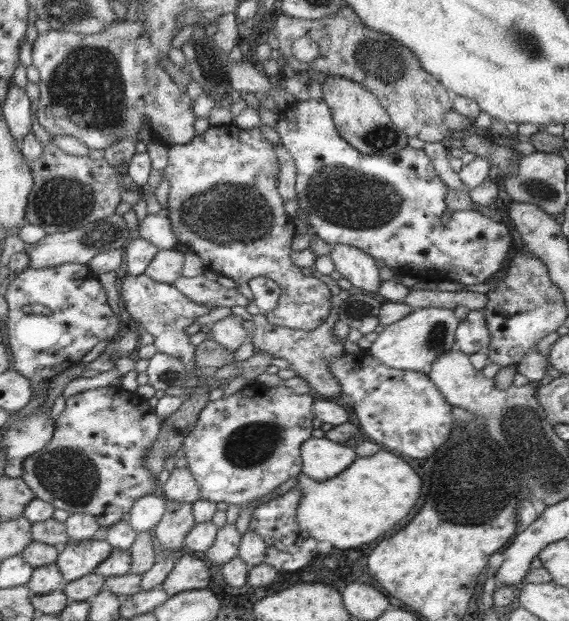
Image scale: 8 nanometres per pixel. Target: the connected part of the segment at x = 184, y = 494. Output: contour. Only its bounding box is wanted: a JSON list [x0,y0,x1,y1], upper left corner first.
[159,467,199,503]

